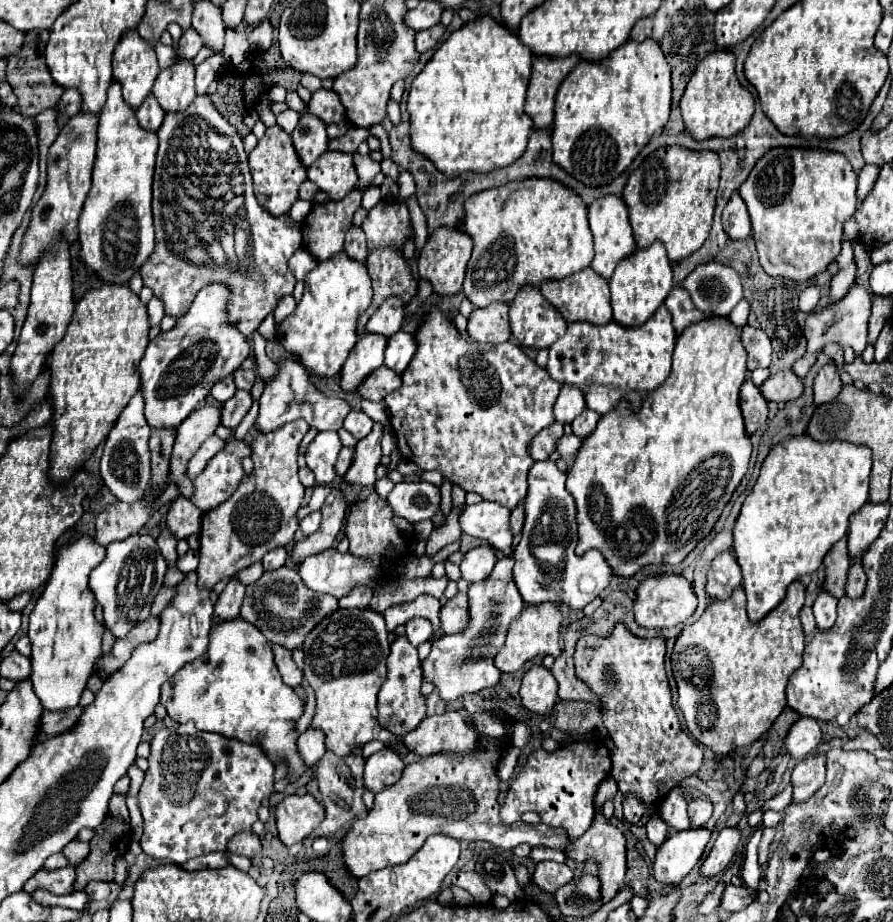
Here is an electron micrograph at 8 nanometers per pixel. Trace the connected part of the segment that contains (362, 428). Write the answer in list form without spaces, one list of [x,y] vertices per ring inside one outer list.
[[[351,410],[345,418],[345,430],[349,430],[357,440],[365,438],[373,428],[373,420],[365,412],[355,412]]]

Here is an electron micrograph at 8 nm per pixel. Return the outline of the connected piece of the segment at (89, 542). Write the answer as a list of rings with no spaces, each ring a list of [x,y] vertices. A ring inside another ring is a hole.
[[[81,536],[71,544],[65,544],[57,552],[57,560],[51,578],[45,584],[41,598],[29,620],[29,638],[33,644],[33,690],[41,704],[49,712],[67,710],[79,704],[79,698],[87,686],[87,680],[95,674],[95,660],[101,654],[103,624],[95,620],[91,590],[87,590],[87,578],[99,562],[103,562],[105,546],[99,546],[93,538]]]

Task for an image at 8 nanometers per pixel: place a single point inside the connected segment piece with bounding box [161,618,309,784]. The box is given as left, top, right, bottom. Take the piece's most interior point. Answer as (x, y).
(234, 690)

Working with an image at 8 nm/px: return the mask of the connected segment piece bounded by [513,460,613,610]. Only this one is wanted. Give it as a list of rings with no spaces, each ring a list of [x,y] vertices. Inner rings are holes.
[[[535,462],[529,474],[529,492],[525,498],[525,526],[521,542],[515,548],[515,584],[519,594],[527,604],[557,602],[573,610],[585,608],[593,598],[597,598],[613,574],[599,550],[589,550],[585,556],[575,556],[575,506],[571,494],[565,488],[567,472],[559,470],[555,462]]]

